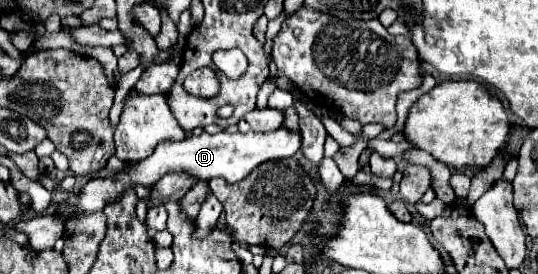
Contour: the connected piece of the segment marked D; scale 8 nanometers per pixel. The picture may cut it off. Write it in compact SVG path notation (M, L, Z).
M278 128L268 134L258 134L258 132L220 132L220 134L192 134L186 136L180 142L160 142L156 150L142 162L126 162L124 170L118 170L112 176L104 178L90 178L74 196L76 204L70 204L64 200L56 210L54 216L60 218L64 224L66 220L74 218L74 214L94 214L102 212L108 204L114 204L126 190L132 190L136 186L142 186L150 190L158 178L170 172L184 172L190 174L196 180L212 180L212 178L224 178L226 182L240 182L246 178L258 164L266 160L278 160L278 158L290 158L298 148L300 148L300 134L288 132L286 128Z

